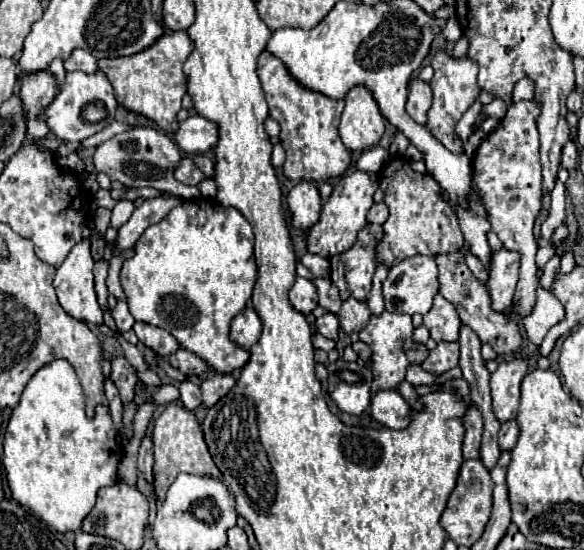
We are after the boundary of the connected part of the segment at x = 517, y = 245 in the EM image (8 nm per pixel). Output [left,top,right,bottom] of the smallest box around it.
[472,100,542,316]

